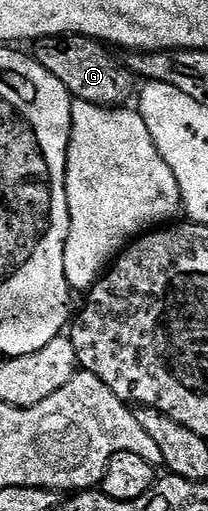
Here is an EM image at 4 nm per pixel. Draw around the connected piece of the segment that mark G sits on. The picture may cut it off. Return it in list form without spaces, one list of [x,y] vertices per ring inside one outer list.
[[[63,35],[60,37],[39,37],[32,45],[32,56],[70,92],[74,101],[87,101],[93,105],[107,107],[122,107],[127,104],[130,96],[136,93],[136,78],[125,64],[113,57],[111,50],[105,44],[99,43],[93,37]]]

